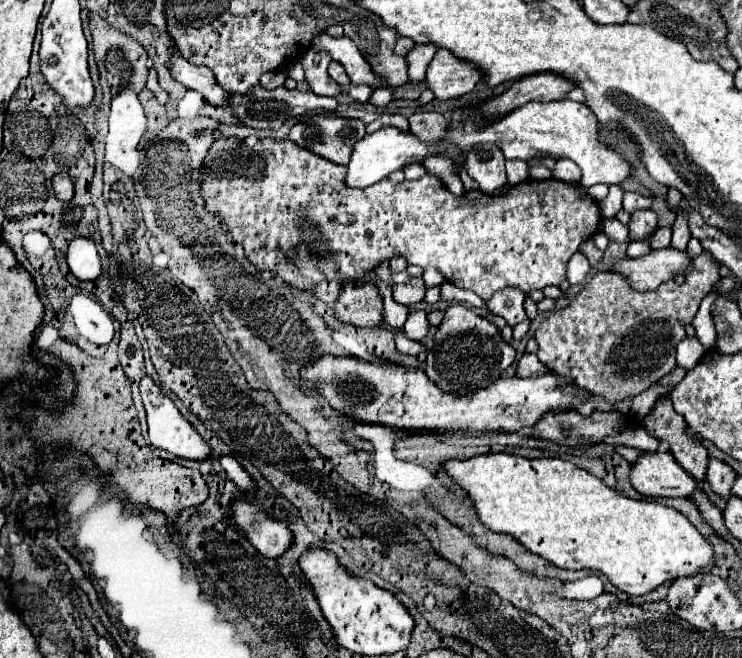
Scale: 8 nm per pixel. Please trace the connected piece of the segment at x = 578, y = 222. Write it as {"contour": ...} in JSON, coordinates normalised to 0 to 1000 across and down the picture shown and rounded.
{"contour":[[[294,211],[278,242],[275,242],[275,251],[272,251],[272,263],[270,263],[270,275],[272,275],[272,296],[275,296],[275,309],[278,309],[278,318],[283,324],[291,324],[302,333],[302,339],[307,342],[307,354],[313,357],[313,363],[318,369],[323,369],[332,381],[332,391],[350,409],[350,412],[364,412],[367,418],[375,418],[380,427],[385,427],[391,436],[399,436],[399,439],[412,439],[418,445],[423,445],[429,454],[439,457],[439,460],[450,460],[464,436],[464,430],[474,427],[474,430],[491,430],[501,415],[504,409],[518,400],[518,397],[526,397],[528,391],[544,391],[550,397],[550,403],[566,403],[569,409],[577,409],[577,406],[585,406],[590,409],[598,424],[620,439],[631,439],[631,442],[639,442],[644,451],[650,451],[652,457],[658,457],[666,445],[677,442],[677,439],[685,439],[685,436],[693,436],[693,439],[701,439],[706,448],[712,448],[714,442],[725,439],[730,442],[733,436],[739,433],[747,433],[747,436],[755,436],[760,427],[763,427],[763,400],[765,394],[779,381],[779,375],[792,366],[787,375],[782,375],[782,381],[792,391],[795,403],[806,403],[811,397],[811,381],[806,381],[801,375],[801,366],[795,360],[801,360],[806,354],[806,345],[811,339],[811,327],[809,327],[809,315],[806,309],[792,299],[792,296],[784,296],[782,293],[782,284],[774,281],[774,278],[763,278],[763,275],[755,275],[755,272],[736,272],[736,275],[720,275],[720,272],[709,272],[698,281],[693,281],[685,293],[679,296],[655,296],[650,290],[631,290],[631,293],[623,293],[620,299],[609,296],[596,278],[593,272],[582,269],[582,266],[571,266],[569,272],[563,275],[544,275],[544,278],[536,278],[531,281],[526,272],[515,272],[515,278],[504,281],[504,284],[496,284],[493,290],[477,290],[472,284],[466,284],[466,254],[464,251],[450,251],[439,242],[434,242],[431,236],[423,236],[420,229],[412,229],[407,223],[402,223],[399,217],[394,214],[375,214],[375,211],[350,211],[340,226],[332,226],[332,220],[326,220],[323,214],[318,211]]]}

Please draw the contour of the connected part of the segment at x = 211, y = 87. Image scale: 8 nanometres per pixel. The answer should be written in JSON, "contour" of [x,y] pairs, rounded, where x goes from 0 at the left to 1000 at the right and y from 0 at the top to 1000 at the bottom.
{"contour":[[[235,84],[229,93],[229,105],[237,123],[243,123],[248,132],[267,138],[280,157],[294,160],[294,163],[305,163],[310,144],[305,138],[299,138],[299,132],[294,132],[288,114],[283,105],[278,102],[267,102],[253,96],[251,90]]]}

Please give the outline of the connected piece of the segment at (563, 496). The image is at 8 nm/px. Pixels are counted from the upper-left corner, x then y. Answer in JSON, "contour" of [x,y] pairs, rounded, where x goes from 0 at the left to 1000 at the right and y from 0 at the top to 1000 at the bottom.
{"contour":[[[682,688],[644,691],[631,701],[604,701],[601,719],[612,725],[639,761],[639,771],[647,783],[647,792],[668,810],[685,810],[693,819],[701,819],[709,834],[739,850],[741,856],[760,865],[803,865],[814,871],[827,892],[857,907],[881,898],[898,883],[916,877],[943,874],[951,862],[962,862],[965,840],[960,828],[946,816],[946,810],[927,792],[925,783],[908,771],[849,758],[792,716],[776,710],[768,701],[757,698],[706,698]]]}

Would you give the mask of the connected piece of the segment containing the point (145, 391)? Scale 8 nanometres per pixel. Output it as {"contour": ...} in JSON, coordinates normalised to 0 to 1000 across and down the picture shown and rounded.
{"contour":[[[194,570],[189,579],[189,600],[194,609],[194,622],[199,631],[199,655],[202,655],[202,673],[213,682],[224,682],[235,691],[253,695],[253,698],[275,698],[283,688],[283,679],[270,667],[270,661],[256,649],[256,643],[243,631],[243,625],[235,619],[235,612],[208,585],[202,570]]]}

